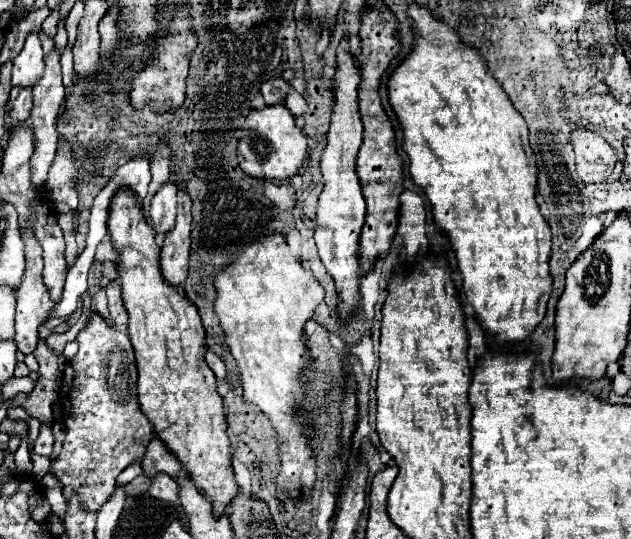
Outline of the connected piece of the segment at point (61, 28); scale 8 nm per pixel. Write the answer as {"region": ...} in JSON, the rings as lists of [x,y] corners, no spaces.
{"region":[[[66,18],[59,21],[57,34],[53,38],[54,45],[60,50],[60,54],[63,53],[67,45],[67,31],[65,29]]]}

